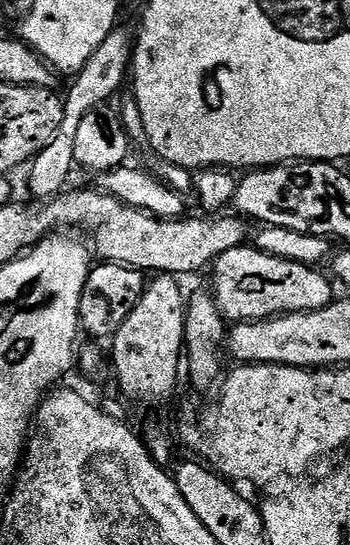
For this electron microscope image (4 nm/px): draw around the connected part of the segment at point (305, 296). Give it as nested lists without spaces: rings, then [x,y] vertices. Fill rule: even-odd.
[[[244,245],[221,253],[213,262],[214,269],[215,289],[213,289],[213,296],[215,303],[223,317],[235,325],[291,313],[317,311],[328,308],[334,302],[332,301],[333,287],[320,274],[321,271],[318,268],[306,266],[301,262],[289,261],[288,258],[273,257],[253,245]]]

